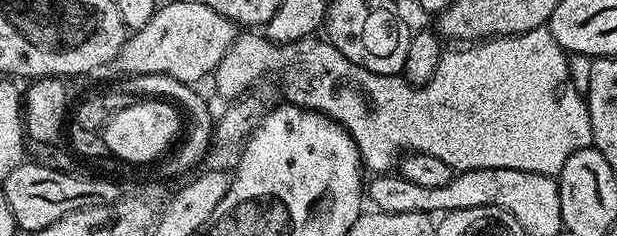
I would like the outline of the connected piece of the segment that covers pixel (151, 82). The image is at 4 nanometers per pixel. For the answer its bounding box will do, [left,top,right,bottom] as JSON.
[122,73,214,181]

